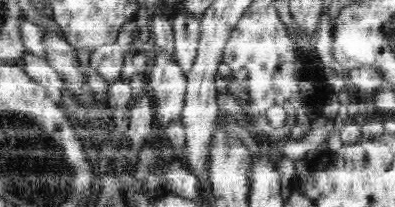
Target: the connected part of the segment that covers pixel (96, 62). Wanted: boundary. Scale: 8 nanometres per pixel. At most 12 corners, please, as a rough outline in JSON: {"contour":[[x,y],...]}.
{"contour":[[103,44],[89,66],[112,85],[122,76],[125,49]]}

